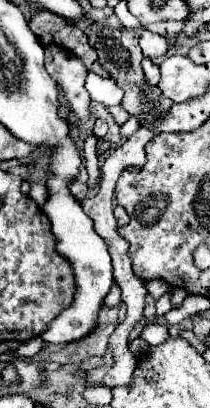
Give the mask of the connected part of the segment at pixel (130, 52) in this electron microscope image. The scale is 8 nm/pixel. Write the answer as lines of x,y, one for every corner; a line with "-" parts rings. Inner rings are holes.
119,26
119,28
101,28
99,34
97,34
97,40
95,40
95,50
99,54
99,62
103,64
103,68
109,70
109,74
117,82
117,86
125,90
121,106
131,116
137,116
141,120
141,124
151,124
153,120
157,120
159,116
169,112
173,102
169,98
165,98
159,88
149,88
143,82
143,70
141,70
143,56
141,56
141,48
139,48
139,38
133,30
123,28
123,26

